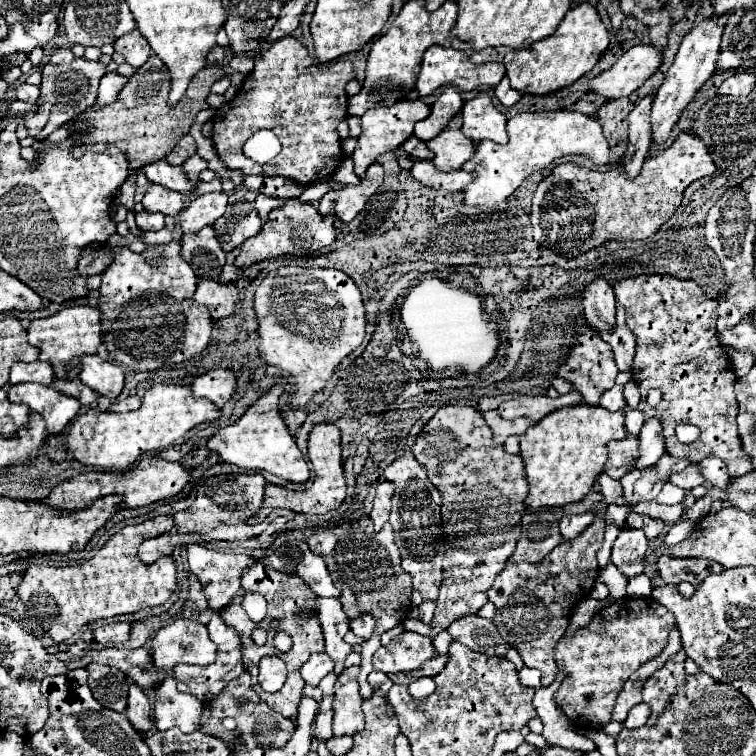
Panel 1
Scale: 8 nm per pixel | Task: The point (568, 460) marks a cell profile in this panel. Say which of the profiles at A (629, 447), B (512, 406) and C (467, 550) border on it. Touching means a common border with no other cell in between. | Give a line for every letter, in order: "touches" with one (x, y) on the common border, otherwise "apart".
A: touches (607, 449)
B: touches (558, 408)
C: touches (526, 479)

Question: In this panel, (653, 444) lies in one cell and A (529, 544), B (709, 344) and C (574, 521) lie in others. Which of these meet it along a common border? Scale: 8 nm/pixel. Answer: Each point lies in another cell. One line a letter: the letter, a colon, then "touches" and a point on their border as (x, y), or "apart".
A: apart
B: touches (661, 430)
C: apart

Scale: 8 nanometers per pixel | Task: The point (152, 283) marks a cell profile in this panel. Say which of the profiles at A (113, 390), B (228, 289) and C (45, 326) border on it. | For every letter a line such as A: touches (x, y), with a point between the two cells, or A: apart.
A: touches (119, 365)
B: touches (201, 304)
C: touches (100, 325)

